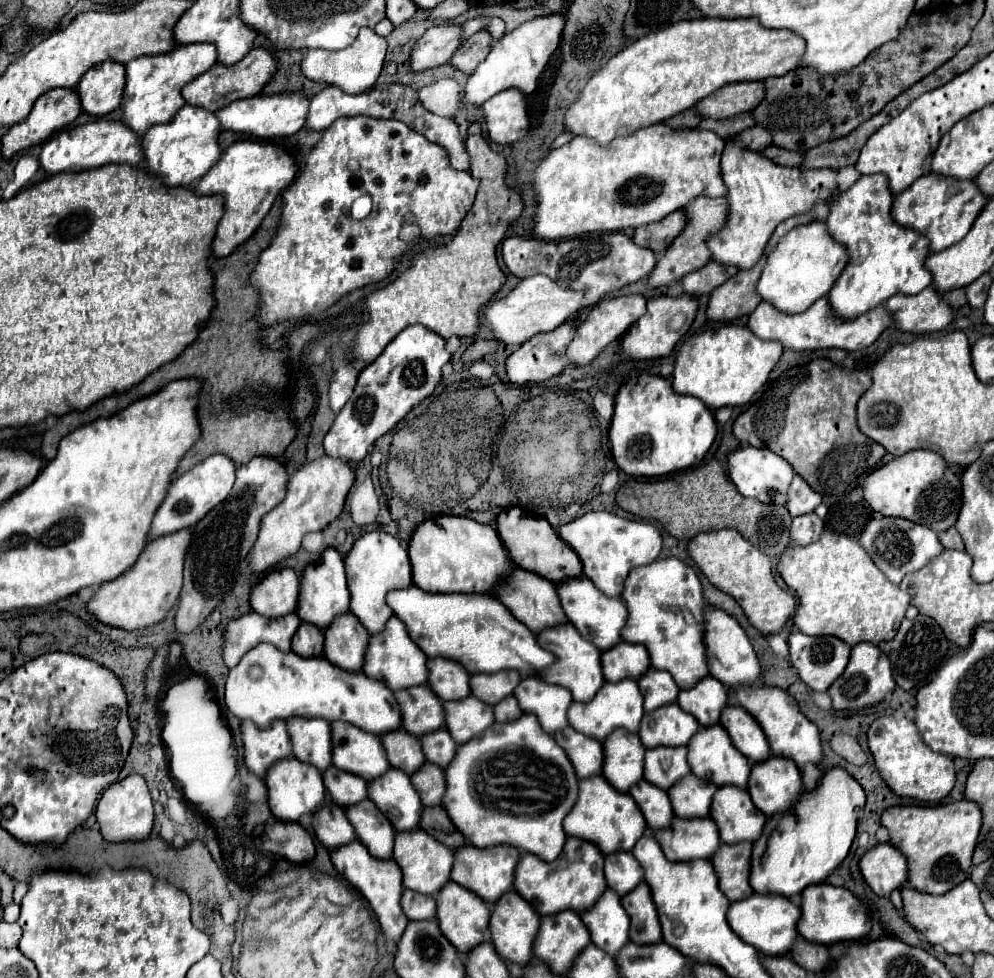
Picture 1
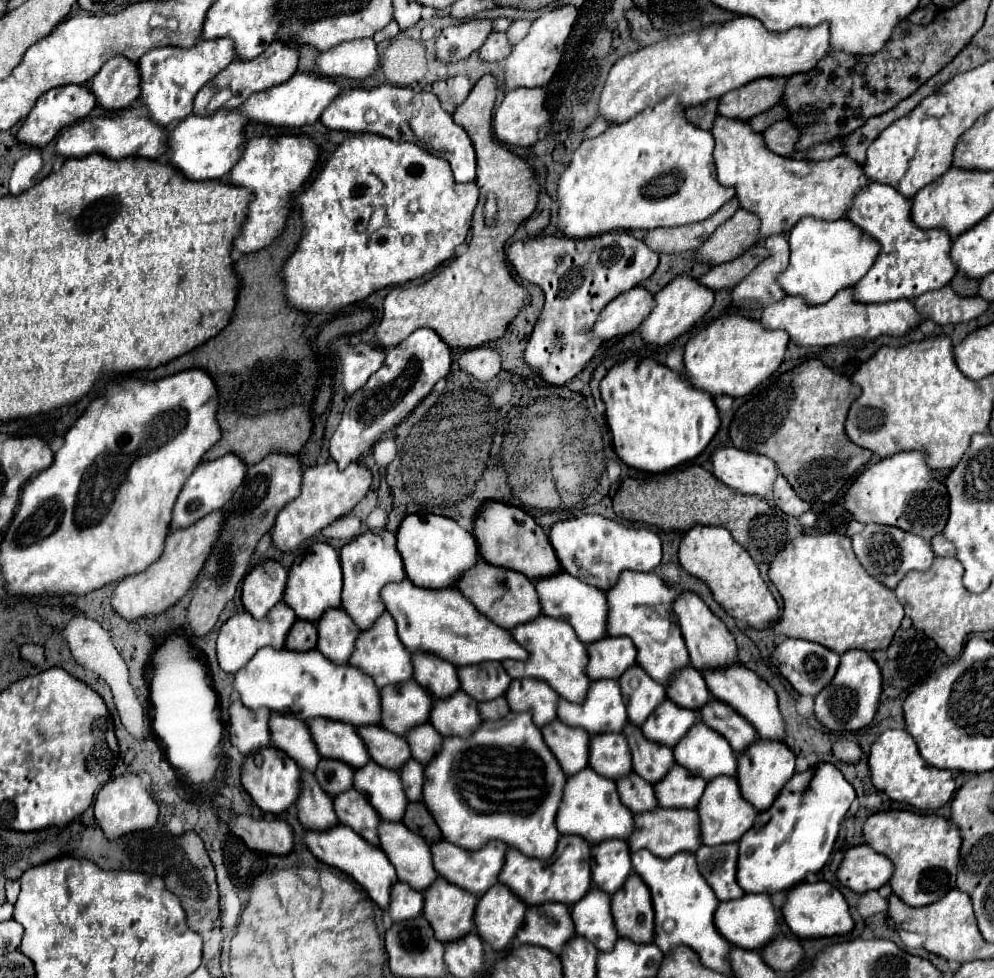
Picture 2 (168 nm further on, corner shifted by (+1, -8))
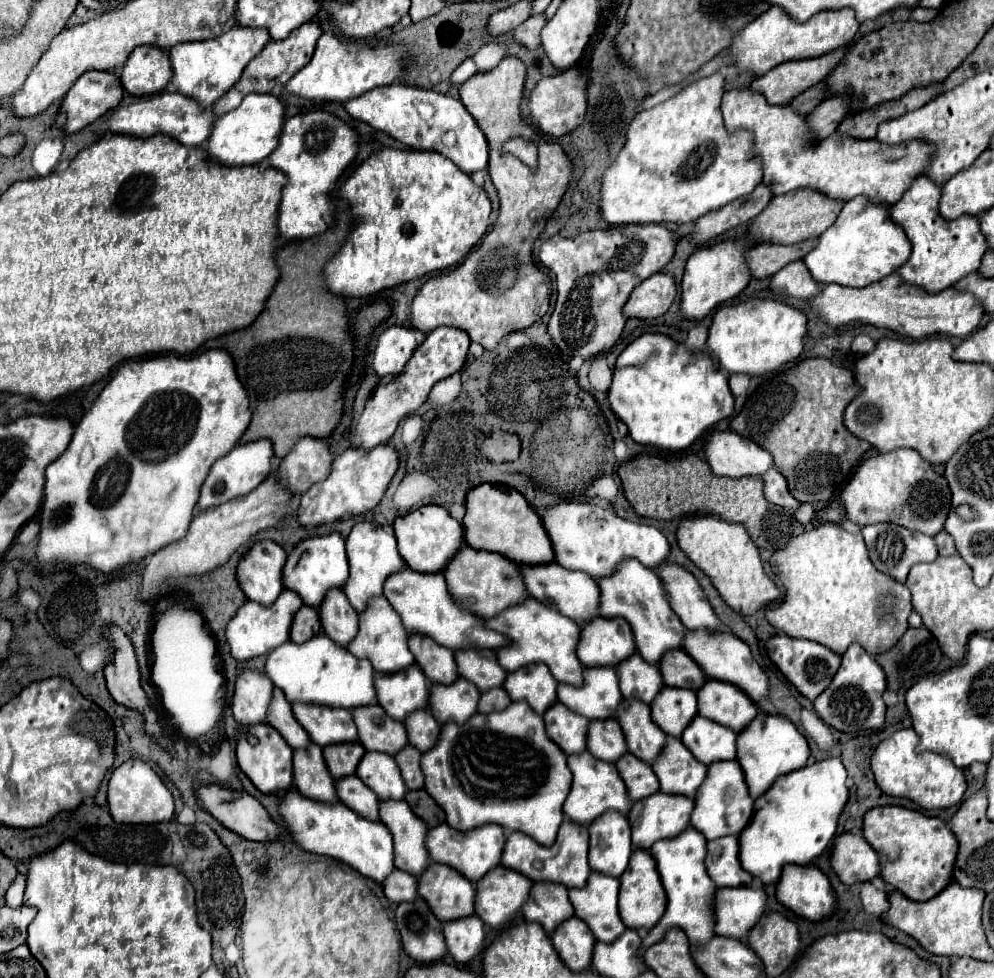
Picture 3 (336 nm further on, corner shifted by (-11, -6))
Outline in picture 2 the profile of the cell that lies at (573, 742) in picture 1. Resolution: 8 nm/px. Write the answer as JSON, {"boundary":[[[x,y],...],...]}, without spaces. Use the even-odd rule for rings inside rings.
{"boundary":[[[551,722],[551,726],[545,726],[541,732],[567,776],[589,766],[589,734],[585,730],[575,730],[563,722]]]}

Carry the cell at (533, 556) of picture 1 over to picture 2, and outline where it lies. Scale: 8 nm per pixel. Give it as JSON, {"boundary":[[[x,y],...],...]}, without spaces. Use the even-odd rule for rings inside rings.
{"boundary":[[[485,502],[475,520],[473,532],[479,542],[479,550],[483,550],[483,560],[493,566],[521,572],[531,580],[547,578],[563,572],[543,528],[517,506],[509,506],[503,502]]]}

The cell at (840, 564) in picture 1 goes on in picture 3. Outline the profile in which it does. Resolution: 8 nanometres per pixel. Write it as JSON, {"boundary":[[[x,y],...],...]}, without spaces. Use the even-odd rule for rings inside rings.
{"boundary":[[[827,522],[791,538],[769,562],[785,586],[785,596],[783,602],[765,608],[765,618],[791,638],[819,642],[837,654],[857,642],[875,656],[893,648],[909,628],[907,618],[913,612],[909,588],[871,564],[861,534]]]}

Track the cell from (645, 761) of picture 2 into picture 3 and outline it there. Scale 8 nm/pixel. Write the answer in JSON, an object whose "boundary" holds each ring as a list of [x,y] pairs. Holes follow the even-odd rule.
{"boundary":[[[643,702],[621,704],[615,712],[615,720],[623,728],[627,748],[639,760],[651,764],[665,744],[663,730],[651,720],[649,706]]]}

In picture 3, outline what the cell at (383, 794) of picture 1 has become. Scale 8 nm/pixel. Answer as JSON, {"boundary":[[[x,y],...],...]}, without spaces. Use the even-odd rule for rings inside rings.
{"boundary":[[[365,752],[355,776],[359,776],[379,800],[403,800],[407,792],[395,758],[383,752]]]}

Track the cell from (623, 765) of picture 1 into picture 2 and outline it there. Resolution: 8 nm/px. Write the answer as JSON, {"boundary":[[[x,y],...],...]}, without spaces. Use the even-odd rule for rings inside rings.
{"boundary":[[[599,734],[591,738],[591,768],[609,780],[625,778],[633,772],[631,750],[625,734]]]}

